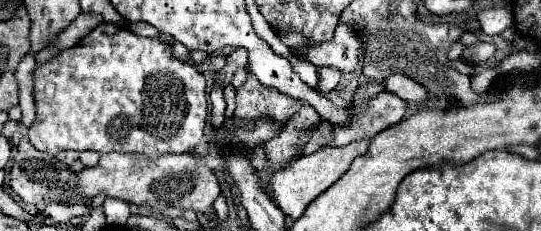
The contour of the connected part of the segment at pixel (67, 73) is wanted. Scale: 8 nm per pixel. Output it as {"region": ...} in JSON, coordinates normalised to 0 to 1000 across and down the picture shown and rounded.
{"region":[[[183,104],[142,199],[109,225],[61,312],[61,424],[68,502],[50,554],[54,615],[94,675],[116,649],[261,658],[275,684],[294,667],[349,658],[375,597],[383,528],[379,338],[346,268],[320,242],[312,190],[294,165],[264,165],[213,104]]]}

